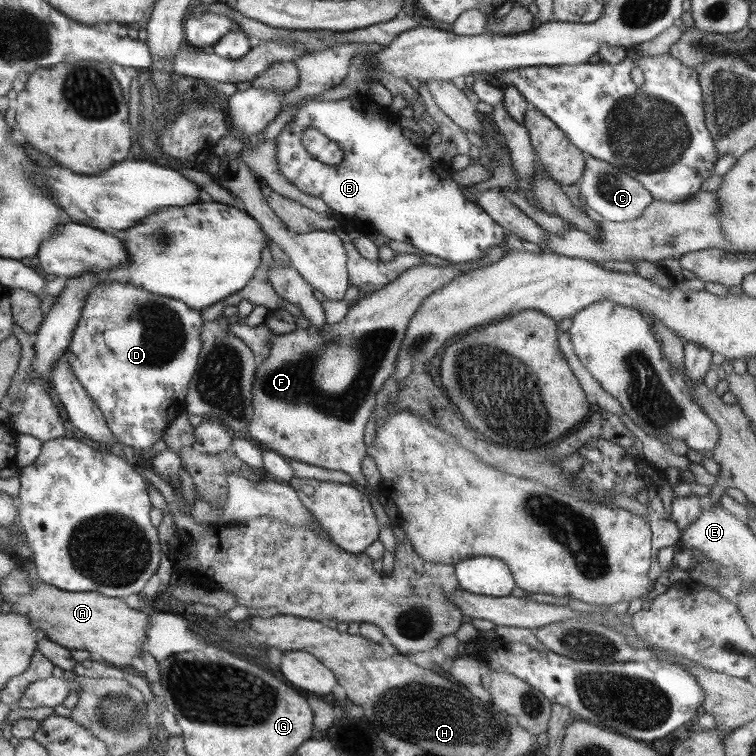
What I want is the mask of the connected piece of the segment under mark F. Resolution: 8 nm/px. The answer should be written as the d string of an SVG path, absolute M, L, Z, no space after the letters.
M492 246L485 256L473 260L477 265L472 265L470 268L468 265L470 262L450 263L446 266L428 265L422 262L419 266L401 273L383 288L357 300L338 323L326 323L323 328L295 329L287 334L272 334L268 340L269 354L267 358L258 360L255 369L251 392L253 417L249 427L245 429L245 436L250 441L265 444L267 450L280 454L286 460L291 459L309 466L325 468L331 472L340 471L347 474L369 491L367 497L369 502L373 502L377 522L381 526L390 526L392 516L383 511L375 490L370 489L365 478L361 476L361 466L359 466L363 456L366 456L363 432L369 420L367 416L371 414L373 408L373 396L385 380L392 376L396 354L400 350L408 320L414 315L420 302L459 273L497 262L503 256L501 250L500 246Z

